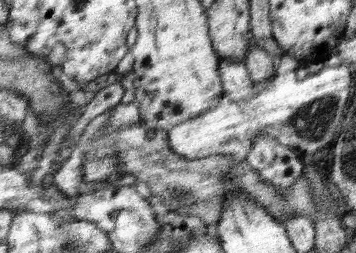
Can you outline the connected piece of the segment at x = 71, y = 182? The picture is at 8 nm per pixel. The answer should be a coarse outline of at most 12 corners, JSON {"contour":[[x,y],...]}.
{"contour":[[110,111],[85,126],[53,184],[66,196],[95,191],[82,182],[82,158],[95,132],[107,123]]}

